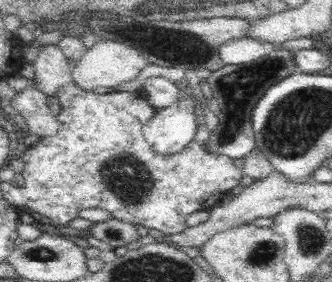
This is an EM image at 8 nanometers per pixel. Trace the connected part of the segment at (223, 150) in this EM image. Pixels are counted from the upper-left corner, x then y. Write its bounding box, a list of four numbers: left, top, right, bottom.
[206,44,298,160]

